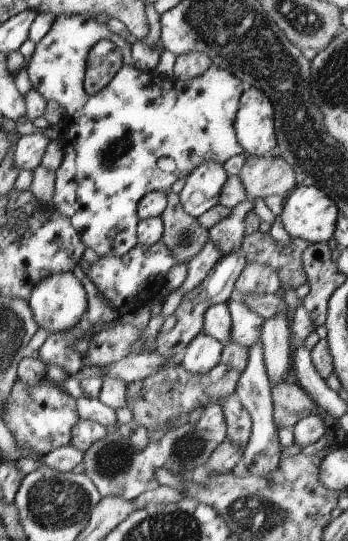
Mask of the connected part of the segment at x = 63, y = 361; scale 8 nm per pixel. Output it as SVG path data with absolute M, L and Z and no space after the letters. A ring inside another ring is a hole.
M81 320L78 325L70 328L70 330L49 333L38 350L38 358L46 366L58 366L65 374L72 377L83 366L82 360L80 360L81 355L74 352L72 346L88 326L84 320Z

